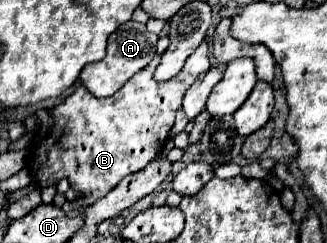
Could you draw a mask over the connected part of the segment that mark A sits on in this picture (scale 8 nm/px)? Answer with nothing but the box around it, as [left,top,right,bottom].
[81,20,157,98]

